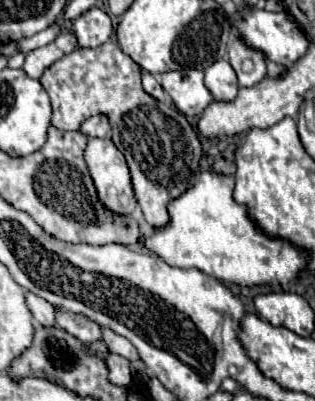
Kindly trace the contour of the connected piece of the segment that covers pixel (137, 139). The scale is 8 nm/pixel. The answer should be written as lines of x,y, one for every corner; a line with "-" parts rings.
115,42
97,48
77,48
45,68
41,86
47,90
53,106
51,124
59,130
77,130
91,116
107,116
111,140
123,152
131,170
135,198
149,226
159,228
169,222
167,202
181,196
197,182
201,162
201,142
195,128
175,108
169,108
149,96
141,86
139,66
121,52

